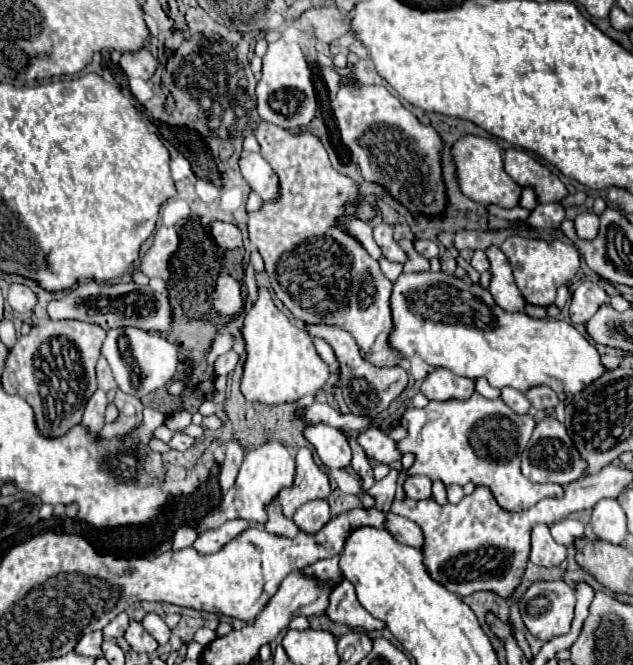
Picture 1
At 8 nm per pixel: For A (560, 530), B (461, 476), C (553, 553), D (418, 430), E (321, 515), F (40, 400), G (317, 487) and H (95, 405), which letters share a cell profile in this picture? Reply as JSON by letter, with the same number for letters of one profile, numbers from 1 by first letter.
{"A":1,"B":2,"C":3,"D":2,"E":4,"F":5,"G":6,"H":7}

